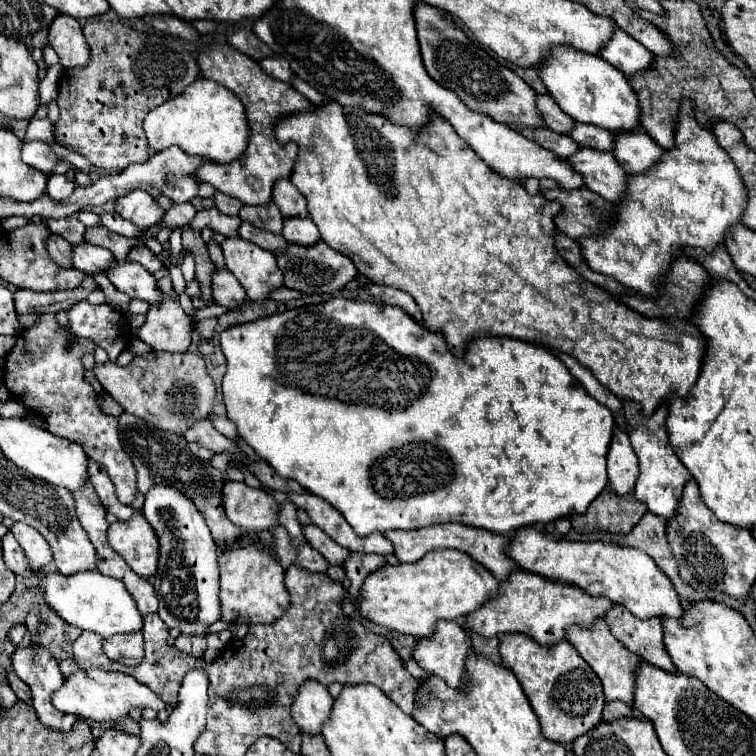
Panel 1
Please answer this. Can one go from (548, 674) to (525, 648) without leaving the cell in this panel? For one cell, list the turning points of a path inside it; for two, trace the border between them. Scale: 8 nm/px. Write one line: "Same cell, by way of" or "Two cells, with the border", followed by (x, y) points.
Same cell, by way of (541, 668), (537, 649)

